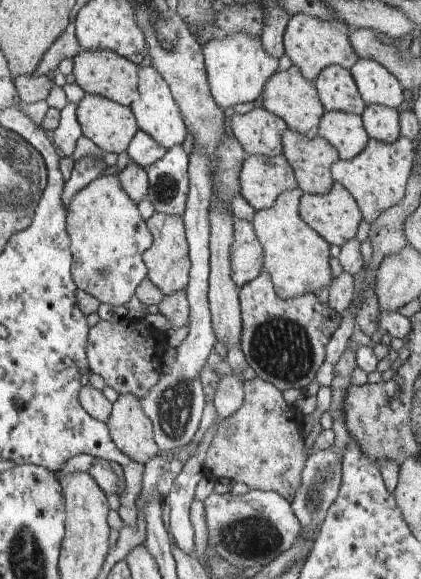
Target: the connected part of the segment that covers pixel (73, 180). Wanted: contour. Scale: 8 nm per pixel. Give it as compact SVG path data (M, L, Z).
M93 155L84 156L74 161L69 179L64 184L62 192L64 207L66 208L76 192L87 186L93 179L100 177L105 167L102 157L94 157Z

